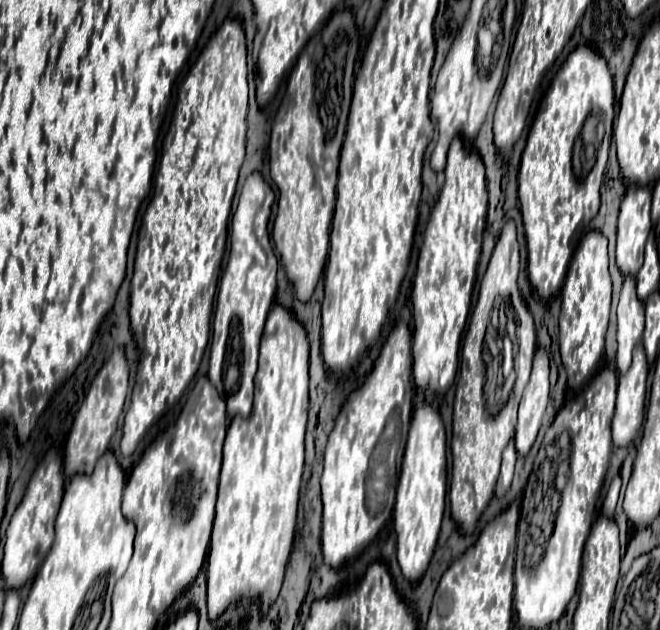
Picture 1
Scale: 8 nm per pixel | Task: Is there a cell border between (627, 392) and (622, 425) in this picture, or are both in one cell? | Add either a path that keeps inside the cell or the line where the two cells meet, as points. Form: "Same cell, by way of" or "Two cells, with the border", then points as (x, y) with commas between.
Same cell, by way of (625, 409)

